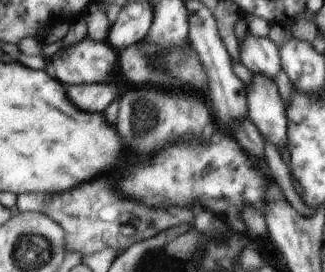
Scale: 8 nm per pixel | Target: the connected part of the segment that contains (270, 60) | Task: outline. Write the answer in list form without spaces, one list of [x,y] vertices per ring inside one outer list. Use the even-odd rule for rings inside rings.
[[[246,30],[244,38],[237,43],[239,61],[251,72],[272,78],[281,69],[277,46],[268,37],[256,37]]]

